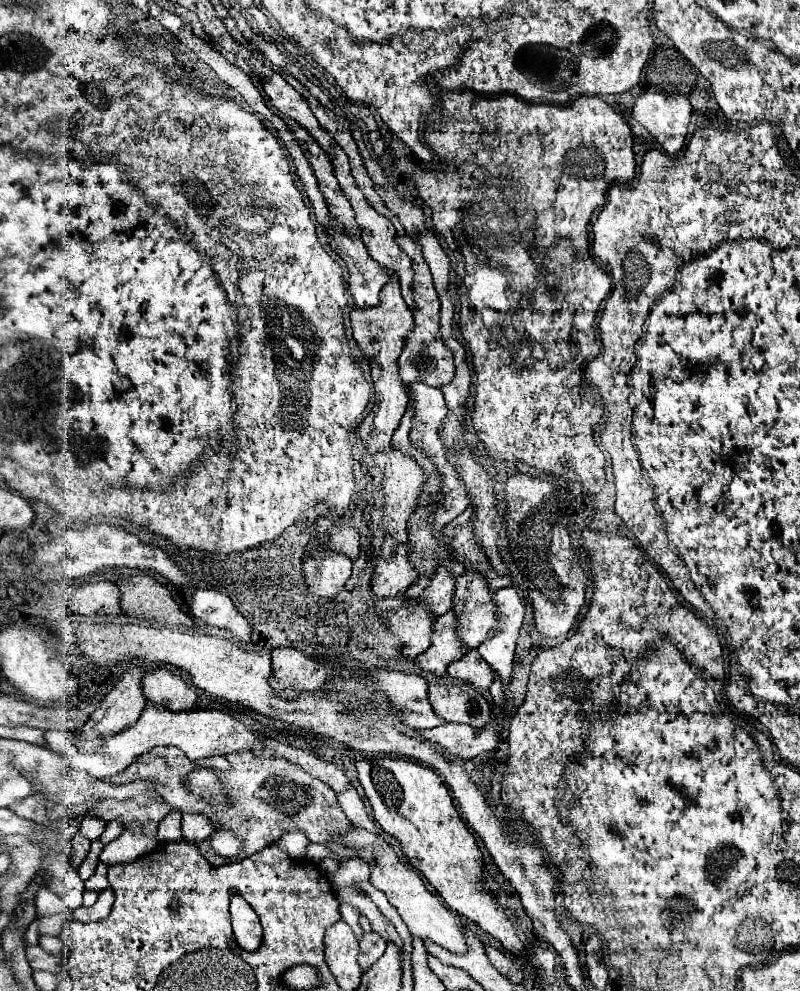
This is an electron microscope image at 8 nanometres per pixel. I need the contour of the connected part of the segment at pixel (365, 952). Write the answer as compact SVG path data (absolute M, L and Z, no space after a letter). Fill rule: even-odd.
M365 933L359 941L359 965L363 967L363 973L385 953L385 941L377 933Z

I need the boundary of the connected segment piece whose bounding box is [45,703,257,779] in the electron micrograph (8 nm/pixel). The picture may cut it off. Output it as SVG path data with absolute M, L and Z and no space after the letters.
M149 703L149 705L151 707L147 707L143 711L143 715L139 717L139 721L133 727L107 739L103 753L81 753L75 747L75 739L79 735L77 731L73 731L73 733L47 731L45 733L45 739L47 739L45 747L65 755L73 769L87 771L89 775L99 779L99 777L111 777L111 775L121 773L123 769L127 769L135 761L135 757L143 755L145 751L149 751L155 745L179 747L193 763L197 763L199 759L205 759L211 755L225 755L225 753L240 750L247 751L249 749L247 743L257 743L257 735L249 727L245 727L239 719L235 719L233 715L229 715L223 709L199 709L199 711L191 711L191 713L173 713L161 705L153 705L153 703Z

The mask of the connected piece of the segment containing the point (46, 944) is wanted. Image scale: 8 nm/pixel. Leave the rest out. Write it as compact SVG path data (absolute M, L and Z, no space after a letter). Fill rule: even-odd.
M39 937L39 945L51 955L59 955L63 951L63 941L59 937Z

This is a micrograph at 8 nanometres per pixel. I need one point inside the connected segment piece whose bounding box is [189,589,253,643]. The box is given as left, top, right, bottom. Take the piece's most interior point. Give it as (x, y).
(212, 607)

